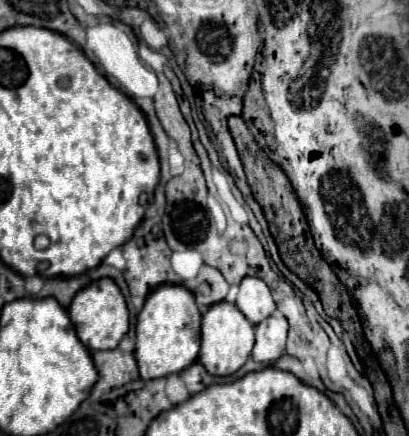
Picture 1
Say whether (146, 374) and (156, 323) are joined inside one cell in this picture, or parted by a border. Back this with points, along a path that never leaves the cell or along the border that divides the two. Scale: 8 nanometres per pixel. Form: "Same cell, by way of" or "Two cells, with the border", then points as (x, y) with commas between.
Same cell, by way of (145, 373), (143, 358), (165, 343), (171, 325)

